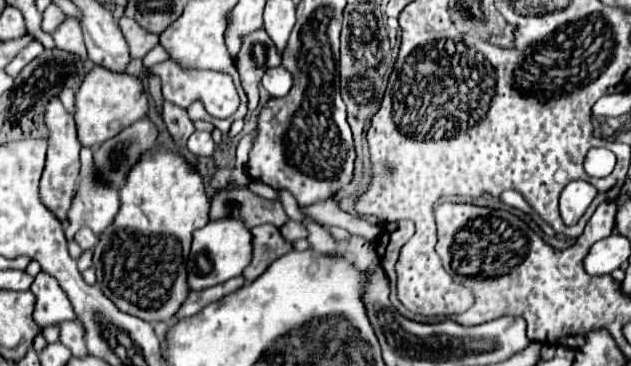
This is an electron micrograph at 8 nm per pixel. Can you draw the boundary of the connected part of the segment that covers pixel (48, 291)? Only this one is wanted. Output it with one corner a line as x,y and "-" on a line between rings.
40,272
34,278
30,290
36,296
34,322
40,328
52,326
52,324
62,320
74,320
76,318
70,300
64,296
58,280
54,280
50,274

